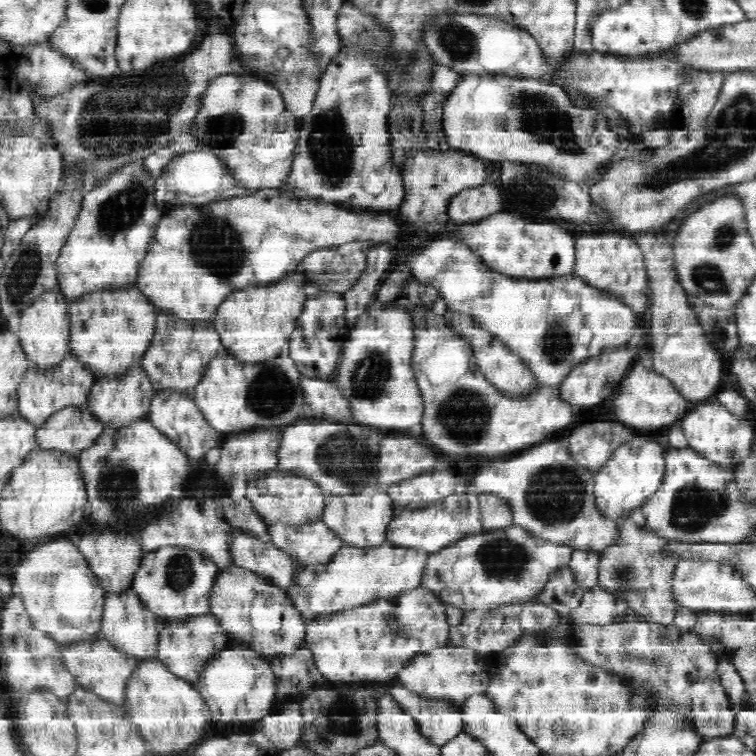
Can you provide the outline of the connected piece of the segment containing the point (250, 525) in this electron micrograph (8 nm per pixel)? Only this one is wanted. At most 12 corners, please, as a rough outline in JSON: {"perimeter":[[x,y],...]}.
{"perimeter":[[219,497],[230,525],[261,533],[266,522],[247,497]]}

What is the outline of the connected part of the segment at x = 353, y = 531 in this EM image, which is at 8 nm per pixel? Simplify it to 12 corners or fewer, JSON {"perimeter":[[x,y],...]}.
{"perimeter":[[374,483],[326,495],[321,518],[348,545],[378,546],[395,512]]}

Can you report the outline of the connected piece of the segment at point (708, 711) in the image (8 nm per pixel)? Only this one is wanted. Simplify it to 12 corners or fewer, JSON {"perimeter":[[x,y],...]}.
{"perimeter":[[644,620],[576,624],[590,664],[654,680],[654,710],[692,712],[706,739],[738,709],[694,632]]}

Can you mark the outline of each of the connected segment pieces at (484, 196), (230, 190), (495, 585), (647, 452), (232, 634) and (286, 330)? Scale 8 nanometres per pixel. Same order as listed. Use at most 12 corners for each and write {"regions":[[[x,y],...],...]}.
{"regions":[[[486,182],[460,190],[446,204],[458,224],[500,210],[500,194]],[[209,148],[182,152],[155,180],[163,212],[247,190]],[[520,524],[430,553],[456,608],[530,600],[575,549]],[[632,436],[593,472],[597,507],[623,518],[660,487],[670,446]],[[233,563],[210,589],[229,638],[265,658],[306,624],[285,589]],[[304,272],[228,294],[222,349],[281,355],[310,294]]]}

